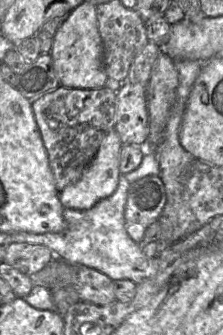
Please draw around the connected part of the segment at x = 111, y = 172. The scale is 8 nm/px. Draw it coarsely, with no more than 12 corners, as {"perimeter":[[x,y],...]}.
{"perimeter":[[111,130],[81,178],[59,193],[89,210],[116,191],[122,146]]}

